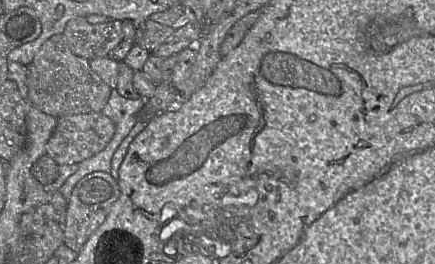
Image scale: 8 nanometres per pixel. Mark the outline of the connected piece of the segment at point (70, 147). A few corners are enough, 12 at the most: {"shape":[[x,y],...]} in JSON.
{"shape":[[102,112],[57,119],[46,155],[79,164],[102,151],[115,124]]}

